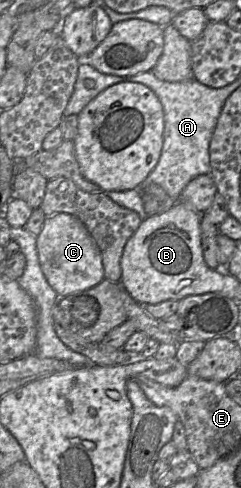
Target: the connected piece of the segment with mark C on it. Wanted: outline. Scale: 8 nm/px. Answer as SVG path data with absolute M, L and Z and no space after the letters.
M58 213L46 217L41 232L36 236L36 246L41 270L49 285L59 297L92 288L105 278L99 248L84 224L73 215Z

